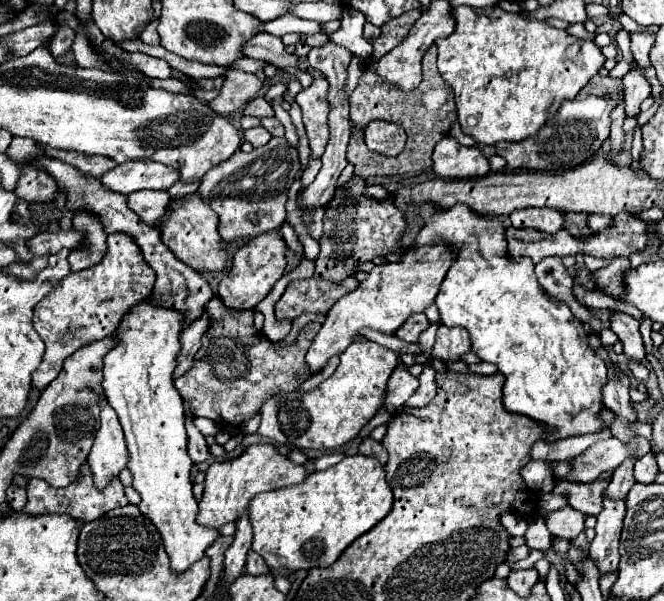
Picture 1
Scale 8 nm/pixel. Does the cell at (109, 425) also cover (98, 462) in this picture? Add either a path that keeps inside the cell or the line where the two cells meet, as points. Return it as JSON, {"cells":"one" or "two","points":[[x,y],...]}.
{"cells":"one","points":[[106,444]]}

